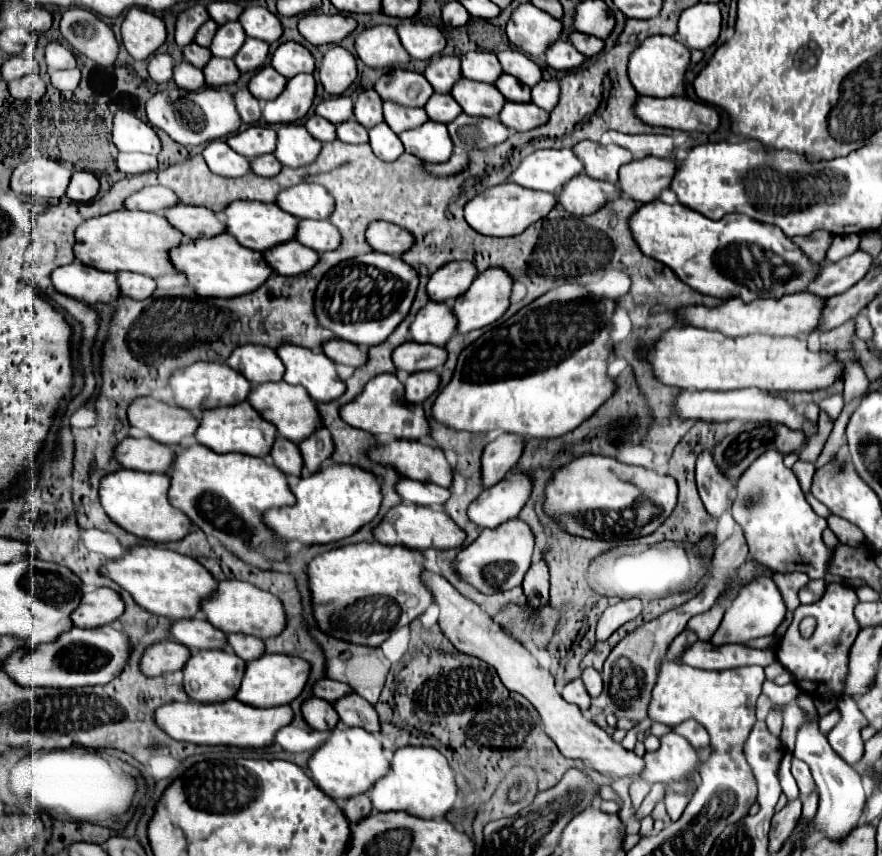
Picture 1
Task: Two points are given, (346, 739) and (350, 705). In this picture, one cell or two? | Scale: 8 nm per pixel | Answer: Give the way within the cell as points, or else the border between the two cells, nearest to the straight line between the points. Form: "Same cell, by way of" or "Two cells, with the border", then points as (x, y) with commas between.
Two cells, with the border (345, 727), (364, 728), (367, 732), (373, 733), (376, 737), (381, 738)

